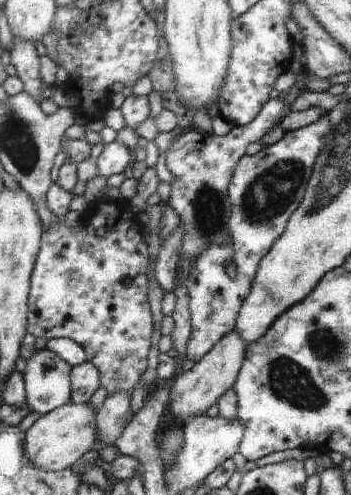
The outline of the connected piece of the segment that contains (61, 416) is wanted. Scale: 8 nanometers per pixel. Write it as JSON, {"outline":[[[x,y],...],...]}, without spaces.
{"outline":[[[70,400],[67,404],[43,415],[28,430],[28,453],[38,467],[48,471],[64,471],[79,464],[81,458],[99,447],[99,411],[91,404]]]}

